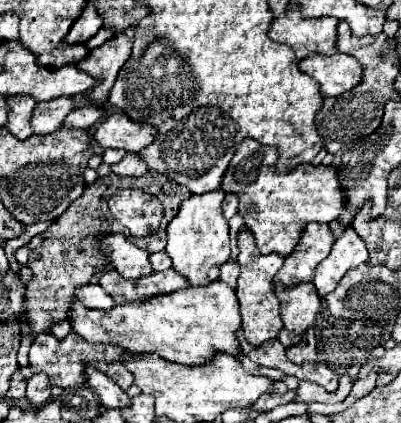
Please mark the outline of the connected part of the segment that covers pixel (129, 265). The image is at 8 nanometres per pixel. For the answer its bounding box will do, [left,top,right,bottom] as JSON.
[98,234,152,280]

